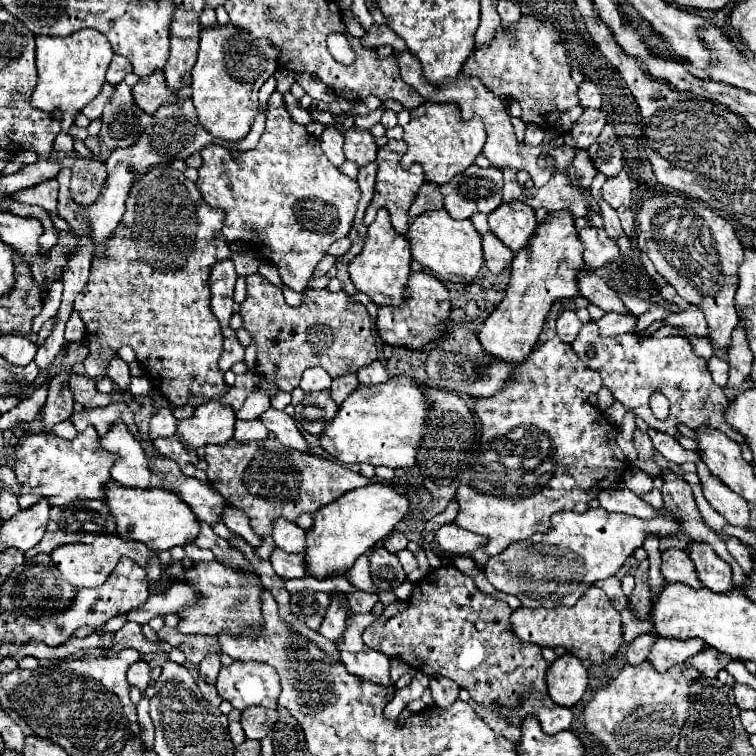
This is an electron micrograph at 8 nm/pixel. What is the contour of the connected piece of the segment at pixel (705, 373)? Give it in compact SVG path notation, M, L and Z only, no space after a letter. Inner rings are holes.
M590 321L583 325L576 341L572 343L572 349L586 367L602 375L602 381L612 391L614 399L620 401L628 411L632 411L634 417L644 419L650 429L668 433L678 439L678 425L686 425L690 429L712 427L724 431L740 445L746 443L746 437L726 423L730 399L726 397L724 389L712 381L708 361L694 353L686 337L678 335L656 339L640 337L636 333L626 333L620 337L601 337L596 323ZM588 349L594 349L594 357L586 355ZM654 393L662 393L670 401L670 415L666 417L666 421L658 421L650 409L650 397Z

